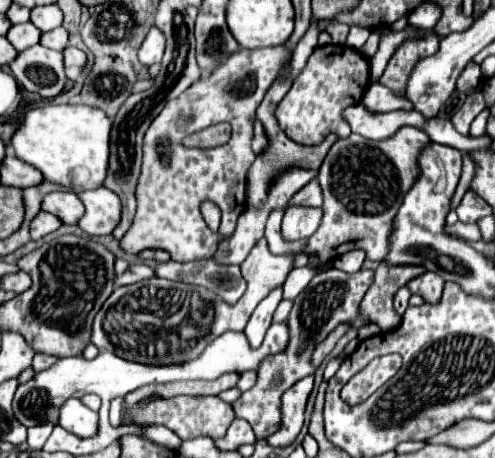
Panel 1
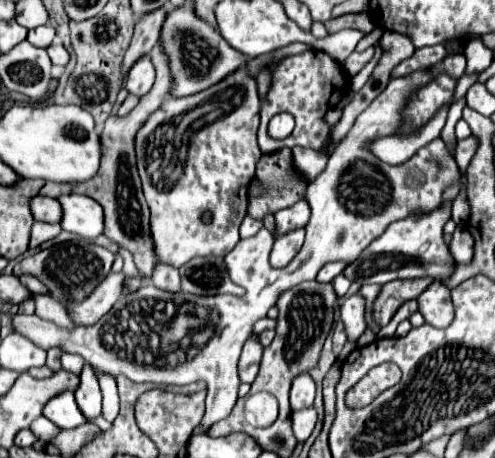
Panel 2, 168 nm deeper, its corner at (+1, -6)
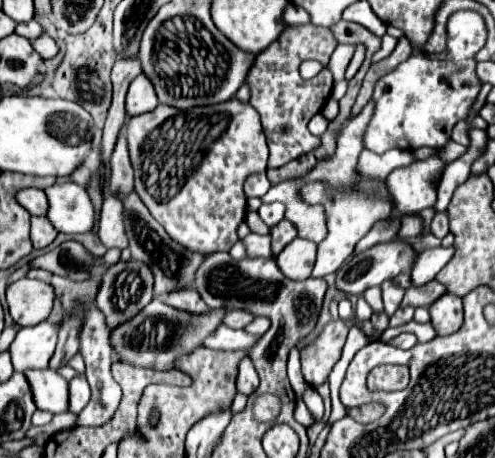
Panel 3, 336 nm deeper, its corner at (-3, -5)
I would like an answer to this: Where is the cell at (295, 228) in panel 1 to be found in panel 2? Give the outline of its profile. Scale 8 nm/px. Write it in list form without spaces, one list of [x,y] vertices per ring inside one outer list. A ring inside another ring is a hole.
[[[299,229],[289,235],[281,235],[281,239],[275,239],[275,245],[271,251],[271,265],[277,269],[287,267],[297,255],[297,251],[301,249],[303,239],[305,239],[305,229]]]

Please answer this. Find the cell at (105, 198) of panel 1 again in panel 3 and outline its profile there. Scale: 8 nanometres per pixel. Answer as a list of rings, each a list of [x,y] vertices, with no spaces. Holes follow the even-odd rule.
[[[65,182],[47,188],[45,194],[49,198],[47,218],[59,232],[83,234],[93,230],[97,222],[97,210],[93,210],[93,202],[89,202],[85,188]]]

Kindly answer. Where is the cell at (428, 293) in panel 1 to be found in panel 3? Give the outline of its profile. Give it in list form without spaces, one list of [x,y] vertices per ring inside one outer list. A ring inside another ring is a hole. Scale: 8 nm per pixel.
[[[443,294],[439,302],[433,302],[433,306],[427,308],[431,314],[431,324],[437,330],[439,336],[453,334],[463,324],[463,304],[461,298],[453,294]]]

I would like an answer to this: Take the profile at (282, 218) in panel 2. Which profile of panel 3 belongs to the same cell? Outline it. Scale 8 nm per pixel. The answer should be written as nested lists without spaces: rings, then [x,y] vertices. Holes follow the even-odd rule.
[[[283,218],[279,224],[275,224],[275,226],[271,228],[273,254],[279,254],[295,236],[297,236],[297,228],[295,228],[293,222],[289,222],[287,218]]]

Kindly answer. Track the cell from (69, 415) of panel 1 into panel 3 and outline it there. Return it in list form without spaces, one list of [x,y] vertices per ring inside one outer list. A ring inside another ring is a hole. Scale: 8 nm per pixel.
[[[27,370],[25,376],[39,410],[47,410],[51,414],[69,412],[69,382],[65,378],[53,370]]]

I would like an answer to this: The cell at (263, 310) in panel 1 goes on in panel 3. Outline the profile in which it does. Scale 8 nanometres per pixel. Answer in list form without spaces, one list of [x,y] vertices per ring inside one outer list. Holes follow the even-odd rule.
[[[245,356],[241,362],[239,362],[239,374],[237,374],[237,392],[243,392],[243,394],[253,394],[255,388],[259,386],[259,376],[257,376],[257,370],[253,370],[253,362],[249,356]]]

